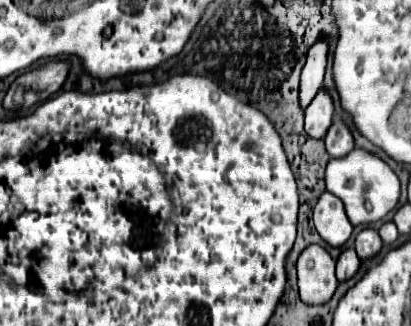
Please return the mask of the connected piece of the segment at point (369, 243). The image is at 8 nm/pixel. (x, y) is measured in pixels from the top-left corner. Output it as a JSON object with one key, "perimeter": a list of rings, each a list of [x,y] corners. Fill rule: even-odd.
{"perimeter":[[[366,228],[356,236],[356,254],[360,260],[370,260],[380,250],[382,250],[382,240],[380,240],[380,234],[376,230]]]}

